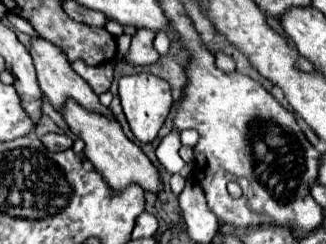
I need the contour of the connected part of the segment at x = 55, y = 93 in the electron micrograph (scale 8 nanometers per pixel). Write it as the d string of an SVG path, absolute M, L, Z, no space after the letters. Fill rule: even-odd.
M32 37L30 55L32 55L32 59L34 59L34 67L36 67L36 73L38 73L38 83L40 83L42 91L44 91L46 99L48 99L56 109L60 109L60 107L66 103L66 99L72 97L72 99L78 101L82 107L90 107L90 111L100 111L100 113L112 115L110 109L104 107L104 105L98 101L98 95L90 89L90 85L88 85L78 73L74 73L70 61L66 59L66 53L64 53L58 45L46 41L44 37Z

